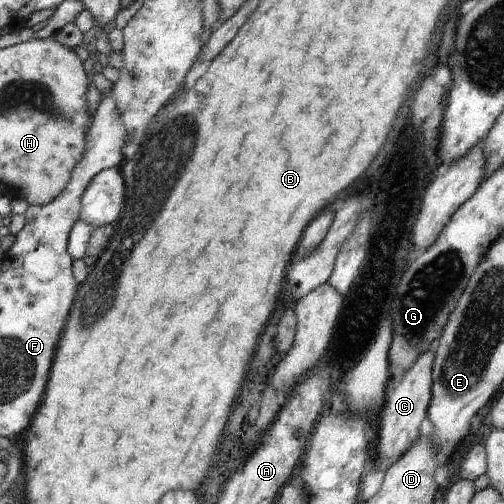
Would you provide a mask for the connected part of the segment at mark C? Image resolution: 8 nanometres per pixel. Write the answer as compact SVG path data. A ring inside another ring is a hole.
M432 347L417 356L413 366L405 370L405 374L398 377L398 381L392 382L384 392L384 401L379 410L379 430L377 434L377 458L385 460L382 469L395 464L403 452L419 438L420 432L425 429L426 410L430 401L431 364L433 364L434 351Z

